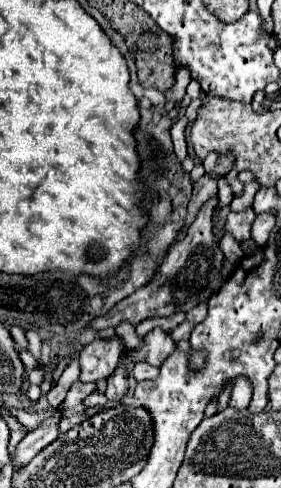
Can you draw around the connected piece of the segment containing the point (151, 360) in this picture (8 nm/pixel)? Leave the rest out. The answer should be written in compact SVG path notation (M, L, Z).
M154 328L152 332L148 332L144 336L144 342L140 348L136 350L128 350L126 352L126 358L130 362L138 362L138 360L144 360L148 364L154 364L154 366L160 366L164 358L168 358L172 352L174 352L174 340L170 338L168 332L164 332L162 328Z

